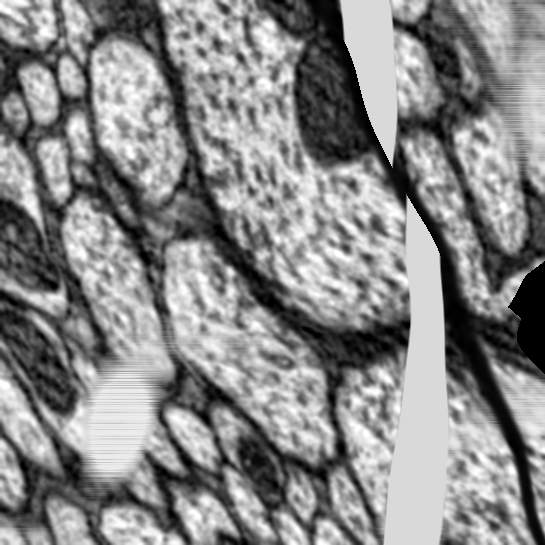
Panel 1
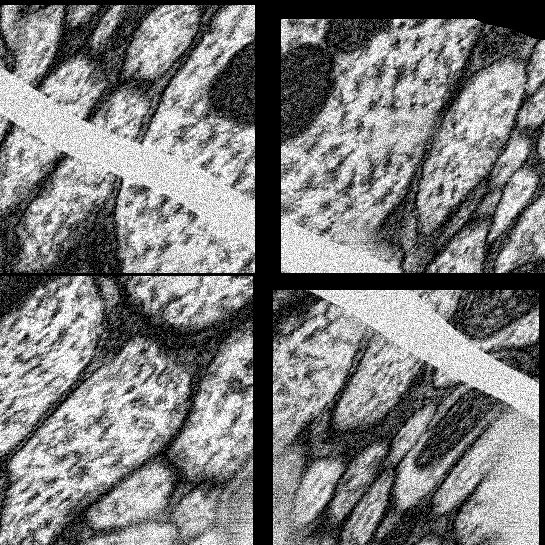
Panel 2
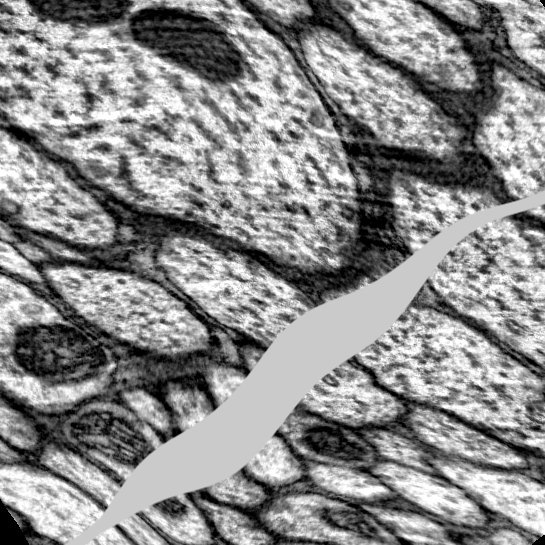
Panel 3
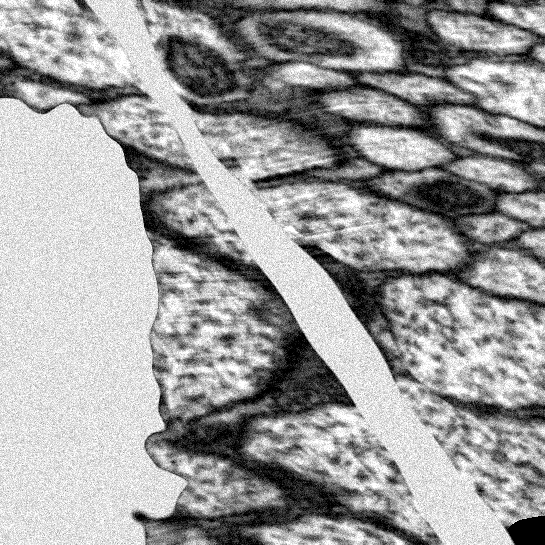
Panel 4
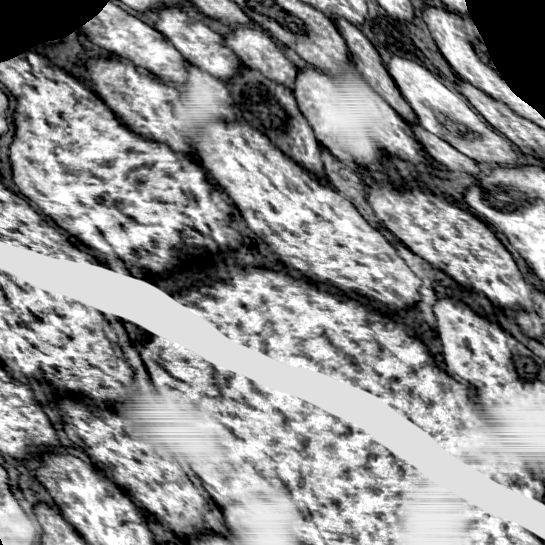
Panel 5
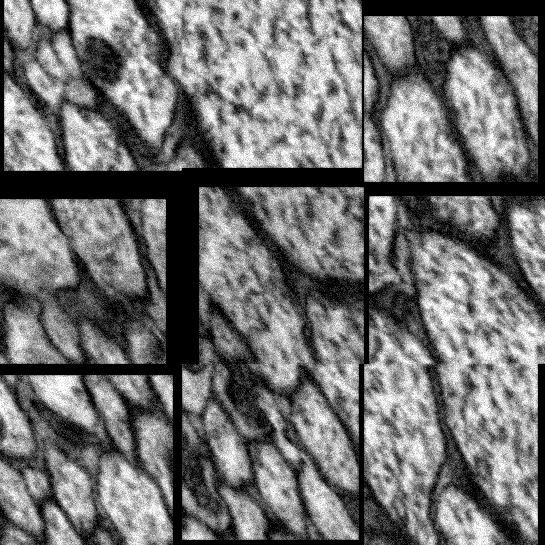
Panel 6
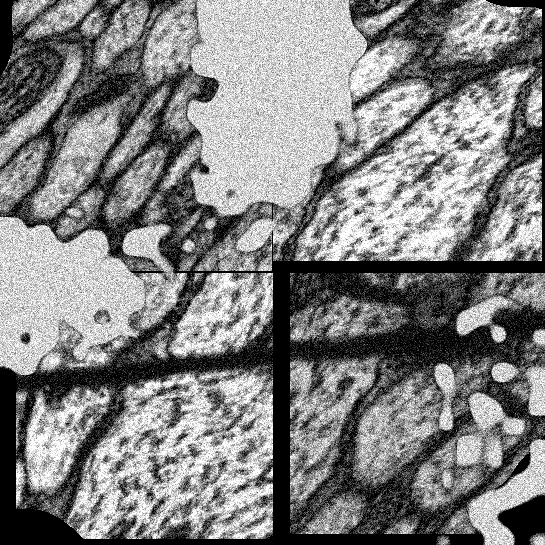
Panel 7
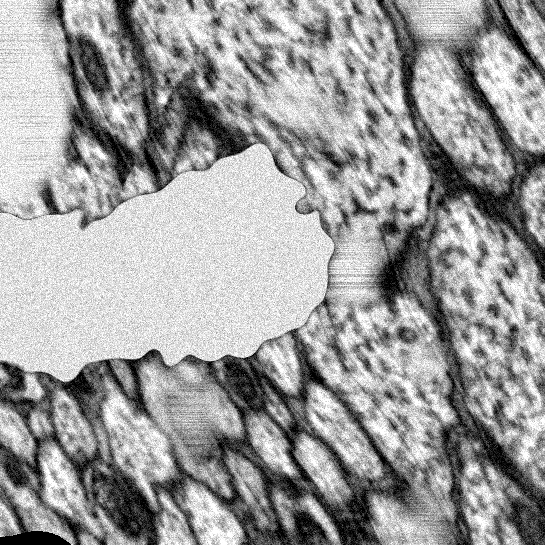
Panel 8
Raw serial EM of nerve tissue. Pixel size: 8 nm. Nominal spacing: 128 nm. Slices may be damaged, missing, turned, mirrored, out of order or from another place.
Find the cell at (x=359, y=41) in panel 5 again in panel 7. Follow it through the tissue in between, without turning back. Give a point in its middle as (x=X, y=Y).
(x=140, y=132)

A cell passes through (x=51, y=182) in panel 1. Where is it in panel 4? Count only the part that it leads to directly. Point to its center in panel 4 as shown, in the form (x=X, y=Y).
(x=43, y=98)

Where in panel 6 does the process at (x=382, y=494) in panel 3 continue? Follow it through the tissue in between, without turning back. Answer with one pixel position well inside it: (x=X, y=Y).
(x=227, y=449)

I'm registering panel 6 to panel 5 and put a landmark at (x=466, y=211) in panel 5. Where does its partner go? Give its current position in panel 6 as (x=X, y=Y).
(x=83, y=274)

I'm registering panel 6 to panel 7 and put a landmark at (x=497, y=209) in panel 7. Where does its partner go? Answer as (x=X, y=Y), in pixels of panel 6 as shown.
(x=447, y=384)

